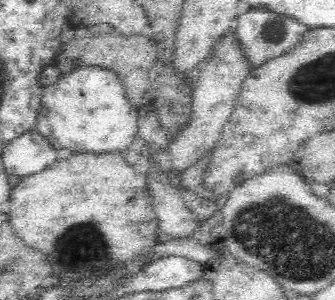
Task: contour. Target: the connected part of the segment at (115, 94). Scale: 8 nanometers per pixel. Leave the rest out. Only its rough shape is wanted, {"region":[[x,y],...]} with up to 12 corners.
{"region":[[114,70],[66,73],[43,88],[34,133],[71,153],[138,138]]}

